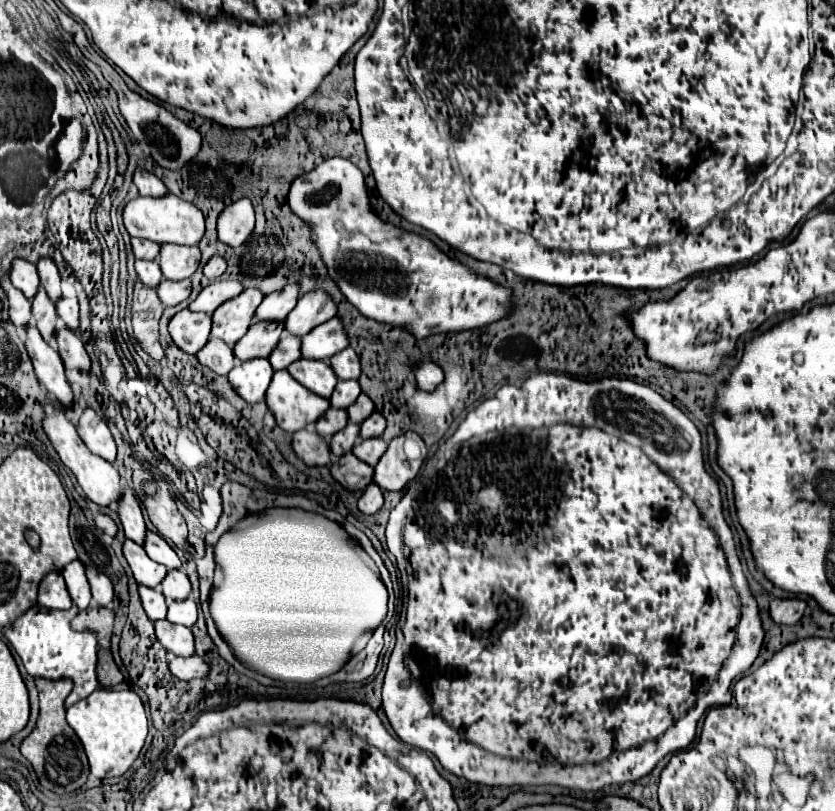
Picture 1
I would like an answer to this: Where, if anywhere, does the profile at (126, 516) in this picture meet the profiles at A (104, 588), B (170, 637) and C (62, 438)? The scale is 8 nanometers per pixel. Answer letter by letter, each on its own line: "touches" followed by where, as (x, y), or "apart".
A: apart
B: apart
C: touches (121, 497)

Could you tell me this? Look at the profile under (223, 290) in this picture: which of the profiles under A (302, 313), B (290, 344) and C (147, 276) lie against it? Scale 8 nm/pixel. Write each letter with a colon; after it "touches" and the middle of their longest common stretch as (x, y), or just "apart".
A: apart
B: apart
C: apart

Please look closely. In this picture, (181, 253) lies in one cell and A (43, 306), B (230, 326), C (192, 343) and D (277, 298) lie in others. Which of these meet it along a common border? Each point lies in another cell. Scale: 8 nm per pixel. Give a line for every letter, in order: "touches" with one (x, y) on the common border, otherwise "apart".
A: apart
B: apart
C: apart
D: apart

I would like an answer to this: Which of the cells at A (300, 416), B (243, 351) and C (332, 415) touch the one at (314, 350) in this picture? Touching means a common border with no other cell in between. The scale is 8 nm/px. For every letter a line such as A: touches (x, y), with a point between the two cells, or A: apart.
A: apart
B: apart
C: apart

